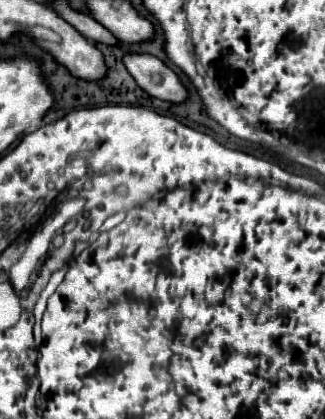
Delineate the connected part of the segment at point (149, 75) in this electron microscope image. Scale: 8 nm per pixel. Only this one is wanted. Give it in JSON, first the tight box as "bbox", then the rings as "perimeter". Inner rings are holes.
{"bbox":[125,54,189,104],"perimeter":[[[127,54],[125,66],[149,96],[171,104],[183,104],[189,98],[179,76],[163,60],[149,54]]]}

